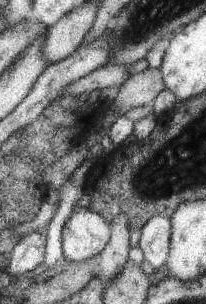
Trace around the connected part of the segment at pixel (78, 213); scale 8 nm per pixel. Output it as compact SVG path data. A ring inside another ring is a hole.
M78 208L64 226L63 252L68 261L77 263L98 257L110 243L113 224L89 208Z

